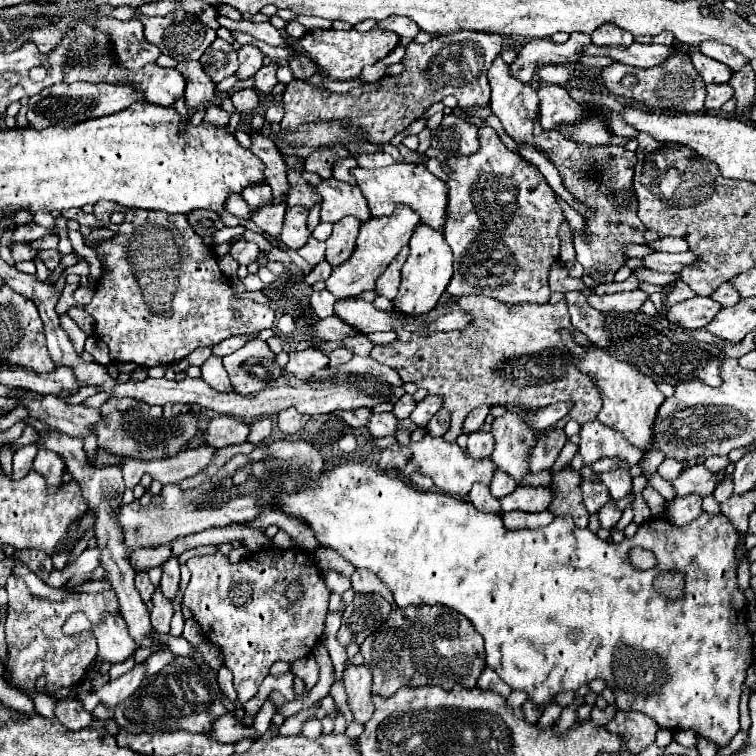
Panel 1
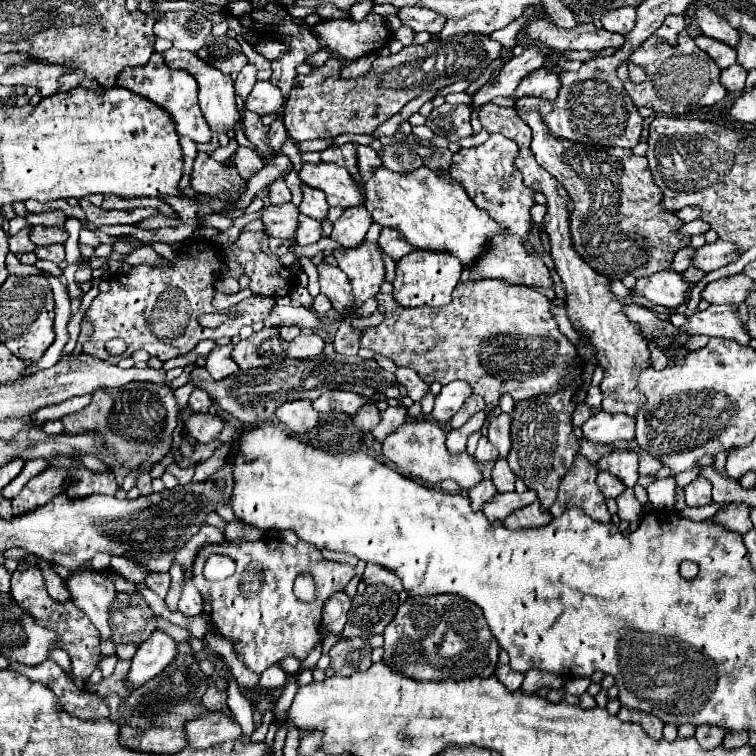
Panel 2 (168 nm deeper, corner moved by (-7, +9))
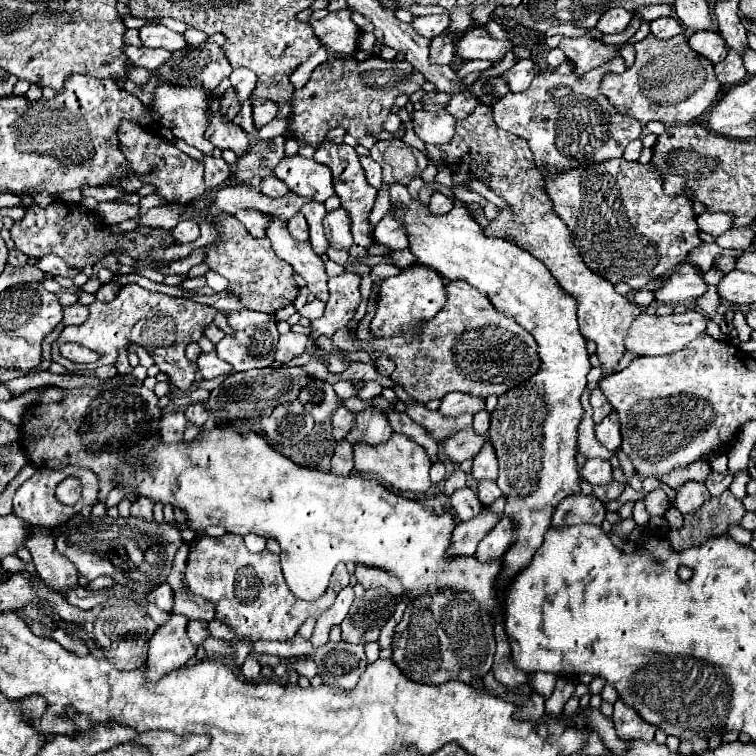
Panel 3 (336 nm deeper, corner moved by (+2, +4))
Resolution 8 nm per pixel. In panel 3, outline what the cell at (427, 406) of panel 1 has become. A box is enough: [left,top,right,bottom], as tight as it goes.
[440,392,486,416]

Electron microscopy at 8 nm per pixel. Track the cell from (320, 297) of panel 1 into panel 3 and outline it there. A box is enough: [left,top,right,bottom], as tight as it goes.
[298,300,324,320]

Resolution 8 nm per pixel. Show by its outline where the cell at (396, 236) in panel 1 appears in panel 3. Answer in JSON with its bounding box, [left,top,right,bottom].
[310,272,362,344]

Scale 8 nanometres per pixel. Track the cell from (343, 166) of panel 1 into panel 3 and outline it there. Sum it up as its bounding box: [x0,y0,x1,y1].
[360,156,382,188]

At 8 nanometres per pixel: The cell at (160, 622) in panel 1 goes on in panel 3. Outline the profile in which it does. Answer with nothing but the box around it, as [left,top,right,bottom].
[166,544,216,622]

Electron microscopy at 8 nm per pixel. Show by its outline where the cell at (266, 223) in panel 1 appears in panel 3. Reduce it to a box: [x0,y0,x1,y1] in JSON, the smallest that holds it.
[260,176,288,198]

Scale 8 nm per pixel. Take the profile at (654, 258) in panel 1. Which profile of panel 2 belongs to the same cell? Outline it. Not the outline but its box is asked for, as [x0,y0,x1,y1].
[691,241,737,273]

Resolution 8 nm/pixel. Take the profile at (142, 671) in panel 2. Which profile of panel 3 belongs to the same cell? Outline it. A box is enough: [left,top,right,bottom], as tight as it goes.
[148,614,196,680]

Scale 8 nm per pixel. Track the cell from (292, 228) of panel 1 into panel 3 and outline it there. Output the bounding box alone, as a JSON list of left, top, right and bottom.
[236,212,268,238]

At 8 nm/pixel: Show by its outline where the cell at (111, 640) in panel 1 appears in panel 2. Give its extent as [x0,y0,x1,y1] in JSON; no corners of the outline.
[67,569,117,639]

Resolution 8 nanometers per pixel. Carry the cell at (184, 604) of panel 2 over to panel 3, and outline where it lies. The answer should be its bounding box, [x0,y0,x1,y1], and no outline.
[188,620,208,646]

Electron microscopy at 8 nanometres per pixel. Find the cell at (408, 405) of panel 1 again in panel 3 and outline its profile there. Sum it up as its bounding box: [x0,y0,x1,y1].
[384,410,440,464]

